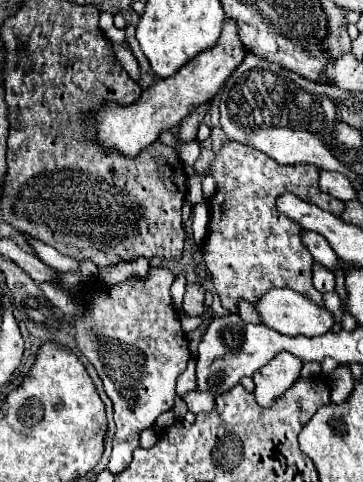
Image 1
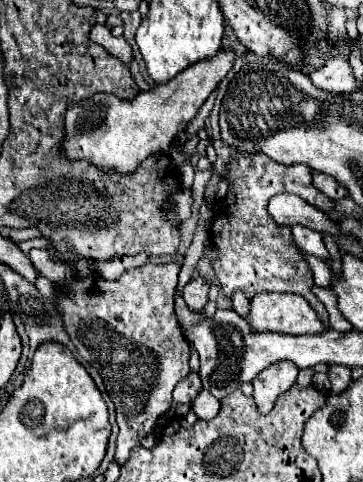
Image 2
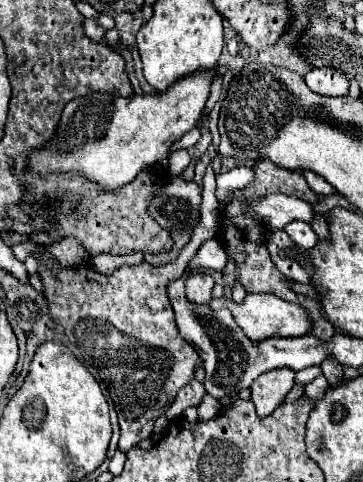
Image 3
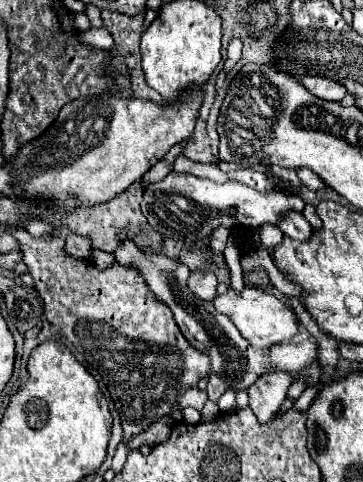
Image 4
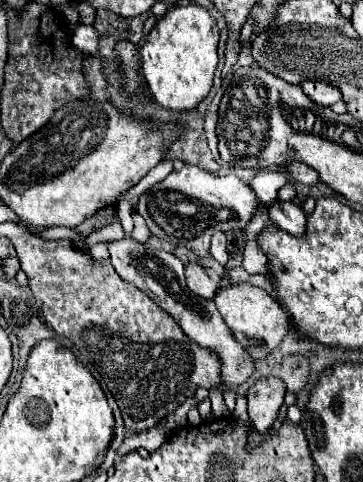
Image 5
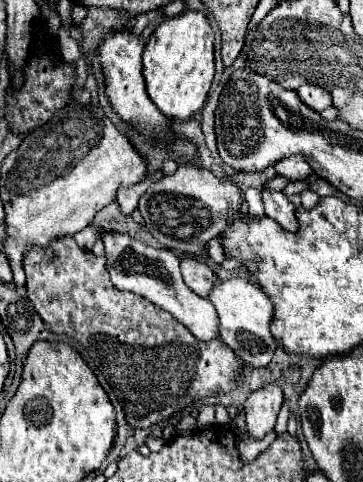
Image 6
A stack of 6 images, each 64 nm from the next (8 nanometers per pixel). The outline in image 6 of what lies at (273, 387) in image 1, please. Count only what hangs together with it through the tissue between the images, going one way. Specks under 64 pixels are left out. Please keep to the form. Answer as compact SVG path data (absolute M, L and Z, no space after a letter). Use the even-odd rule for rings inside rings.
M274 384L250 394L250 398L244 402L246 434L250 440L262 440L270 430L274 430L280 406L282 390Z

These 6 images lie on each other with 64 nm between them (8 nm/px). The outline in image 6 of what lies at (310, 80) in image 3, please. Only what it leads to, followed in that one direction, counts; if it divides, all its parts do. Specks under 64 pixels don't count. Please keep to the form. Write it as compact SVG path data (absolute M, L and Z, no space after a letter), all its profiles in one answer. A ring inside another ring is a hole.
M306 84L304 88L298 88L296 94L298 94L298 98L300 98L308 108L312 108L314 112L322 112L322 110L326 110L326 108L330 106L328 94L326 94L324 90L316 88L316 86Z

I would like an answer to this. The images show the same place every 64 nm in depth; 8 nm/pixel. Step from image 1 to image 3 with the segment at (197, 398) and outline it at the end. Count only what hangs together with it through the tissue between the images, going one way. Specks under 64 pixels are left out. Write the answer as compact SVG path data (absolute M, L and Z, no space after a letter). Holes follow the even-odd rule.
M206 394L206 396L202 398L200 406L198 406L198 416L200 416L200 420L212 420L212 418L216 418L216 414L220 412L220 408L222 408L220 402Z

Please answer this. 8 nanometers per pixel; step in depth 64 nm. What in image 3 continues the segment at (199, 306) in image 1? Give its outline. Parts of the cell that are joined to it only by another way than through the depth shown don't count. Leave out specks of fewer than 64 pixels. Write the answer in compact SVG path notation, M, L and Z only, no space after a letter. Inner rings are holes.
M192 272L186 280L186 296L196 304L208 304L212 300L212 288L214 280L210 274Z

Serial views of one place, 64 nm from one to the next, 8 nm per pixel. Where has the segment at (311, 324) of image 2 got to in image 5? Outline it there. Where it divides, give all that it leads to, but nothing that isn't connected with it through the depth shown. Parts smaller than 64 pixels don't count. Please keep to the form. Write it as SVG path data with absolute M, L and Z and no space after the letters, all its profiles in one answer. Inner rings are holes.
M248 282L220 288L214 296L214 302L226 326L236 336L236 342L242 344L242 348L252 356L254 362L266 360L272 354L272 350L282 342L282 338L288 334L288 314L284 312L284 308L280 308L280 304L268 292Z

